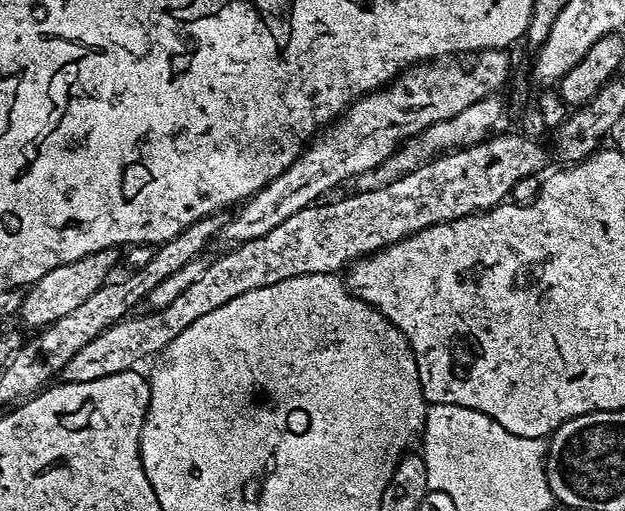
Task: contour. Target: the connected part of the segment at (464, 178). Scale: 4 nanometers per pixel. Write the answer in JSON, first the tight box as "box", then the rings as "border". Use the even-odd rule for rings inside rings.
{"box":[58,131,549,383],"border":[[[514,131],[514,133],[499,133],[500,132],[497,132],[495,135],[490,135],[485,141],[479,141],[465,149],[454,149],[452,152],[446,153],[442,157],[435,157],[433,161],[428,161],[422,167],[410,171],[404,177],[400,177],[397,181],[390,183],[386,187],[378,187],[374,191],[366,191],[365,193],[356,191],[353,192],[353,197],[340,197],[337,201],[328,199],[323,203],[307,205],[305,209],[298,211],[298,215],[290,215],[290,219],[285,219],[282,223],[278,223],[278,227],[274,227],[274,231],[266,231],[266,235],[258,235],[258,239],[243,241],[242,244],[229,248],[229,253],[222,254],[217,261],[215,261],[215,259],[209,260],[206,271],[202,271],[201,277],[194,283],[190,283],[190,287],[186,287],[186,291],[182,291],[182,295],[178,295],[178,299],[174,299],[169,306],[162,307],[155,311],[141,312],[141,317],[130,315],[124,320],[114,323],[106,331],[102,331],[102,335],[90,339],[90,343],[86,343],[86,347],[80,348],[80,350],[71,357],[70,363],[66,363],[64,369],[58,374],[59,380],[61,382],[69,381],[70,383],[90,383],[90,379],[102,379],[106,375],[118,375],[127,369],[136,369],[137,366],[139,366],[139,361],[144,361],[147,357],[154,356],[155,353],[156,356],[163,354],[170,342],[174,339],[178,339],[178,335],[182,335],[182,331],[186,331],[186,327],[190,327],[190,323],[194,323],[194,319],[202,319],[202,315],[210,315],[210,311],[214,311],[217,307],[222,307],[222,303],[230,303],[230,299],[238,299],[238,295],[246,295],[246,291],[270,287],[274,283],[282,283],[282,279],[290,279],[291,277],[297,277],[298,275],[314,275],[315,273],[339,274],[341,271],[347,270],[348,266],[351,265],[352,262],[357,261],[359,257],[369,257],[370,254],[377,253],[379,249],[385,249],[388,245],[398,243],[402,239],[406,239],[410,235],[414,235],[426,227],[434,227],[438,223],[462,219],[471,213],[485,213],[487,209],[492,209],[494,206],[501,204],[501,202],[511,194],[515,184],[520,180],[526,179],[527,177],[536,177],[537,175],[543,174],[545,170],[549,168],[549,166],[547,167],[548,153],[540,146],[541,142],[539,140],[525,137],[520,131]]]}

